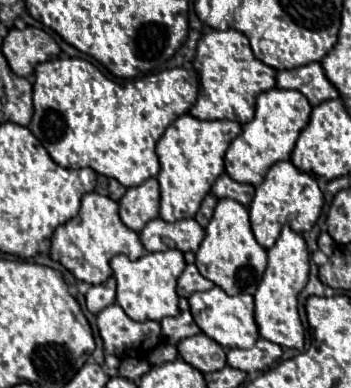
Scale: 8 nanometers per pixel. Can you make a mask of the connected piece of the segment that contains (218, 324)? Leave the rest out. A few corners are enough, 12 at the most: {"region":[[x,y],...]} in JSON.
{"region":[[220,287],[188,297],[204,335],[222,347],[258,341],[254,299]]}

